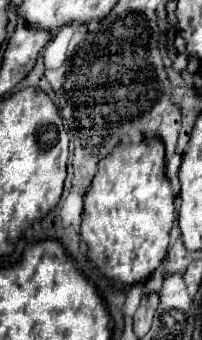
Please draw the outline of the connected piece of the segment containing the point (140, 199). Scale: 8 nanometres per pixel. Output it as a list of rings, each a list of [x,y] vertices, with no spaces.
[[[145,139],[141,143],[117,145],[113,153],[99,163],[91,189],[85,195],[81,239],[87,245],[87,259],[97,267],[97,271],[103,277],[111,281],[121,281],[127,287],[147,281],[165,257],[165,251],[169,247],[169,233],[175,217],[177,217],[175,195],[165,177],[163,143],[159,139]]]

